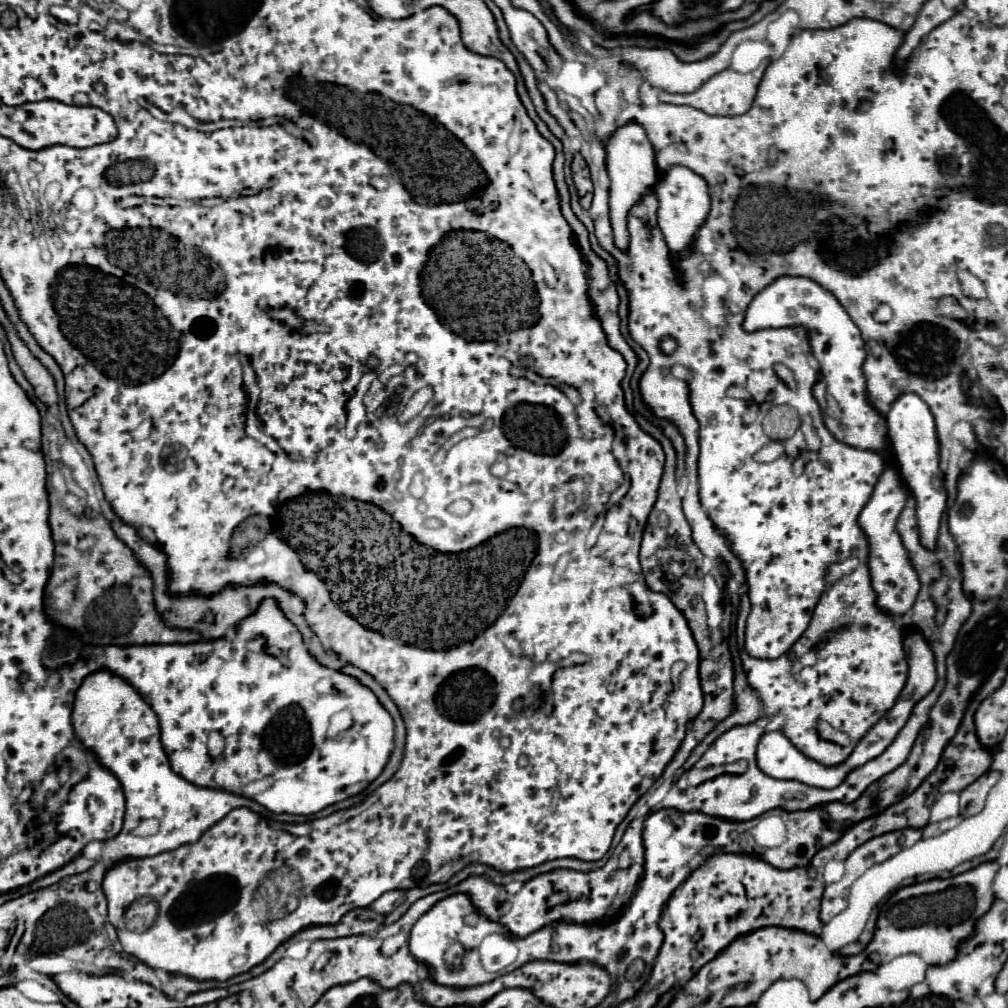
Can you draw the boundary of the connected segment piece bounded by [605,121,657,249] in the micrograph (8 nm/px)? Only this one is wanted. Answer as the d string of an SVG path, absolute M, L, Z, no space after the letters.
M631 121L623 127L617 127L611 137L605 141L607 151L607 173L611 179L609 187L609 207L611 207L611 225L615 235L615 245L619 249L627 249L627 213L643 197L645 191L649 191L657 183L657 165L655 165L655 151L653 145L647 139L645 129Z

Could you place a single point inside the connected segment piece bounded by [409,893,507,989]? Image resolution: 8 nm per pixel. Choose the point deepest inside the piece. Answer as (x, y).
(454, 919)

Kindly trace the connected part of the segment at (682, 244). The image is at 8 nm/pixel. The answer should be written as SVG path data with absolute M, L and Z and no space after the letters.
M675 165L659 177L659 183L655 185L655 195L659 199L659 229L663 231L669 249L673 253L685 251L689 243L695 239L697 229L701 227L711 209L711 199L705 179L687 167Z

